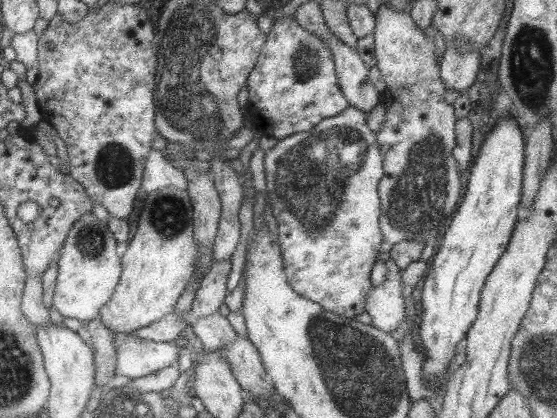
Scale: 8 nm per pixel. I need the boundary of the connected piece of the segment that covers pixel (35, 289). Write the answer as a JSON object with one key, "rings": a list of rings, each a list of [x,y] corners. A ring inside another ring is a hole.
{"rings":[[[42,276],[28,278],[26,288],[22,300],[22,310],[27,314],[29,321],[35,324],[35,327],[49,327],[52,322],[50,310],[45,303],[45,285]]]}

